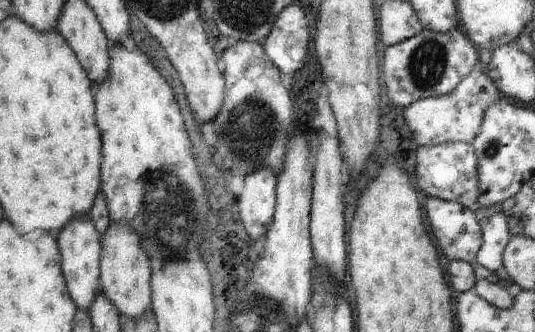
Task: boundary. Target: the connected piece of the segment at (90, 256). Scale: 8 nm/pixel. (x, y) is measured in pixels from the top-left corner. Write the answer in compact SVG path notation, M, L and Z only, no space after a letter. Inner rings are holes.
M88 215L66 222L66 226L58 234L60 268L67 283L68 292L75 305L84 312L87 312L88 308L92 306L94 298L101 294L100 244L101 235L98 234L94 224L90 222Z

